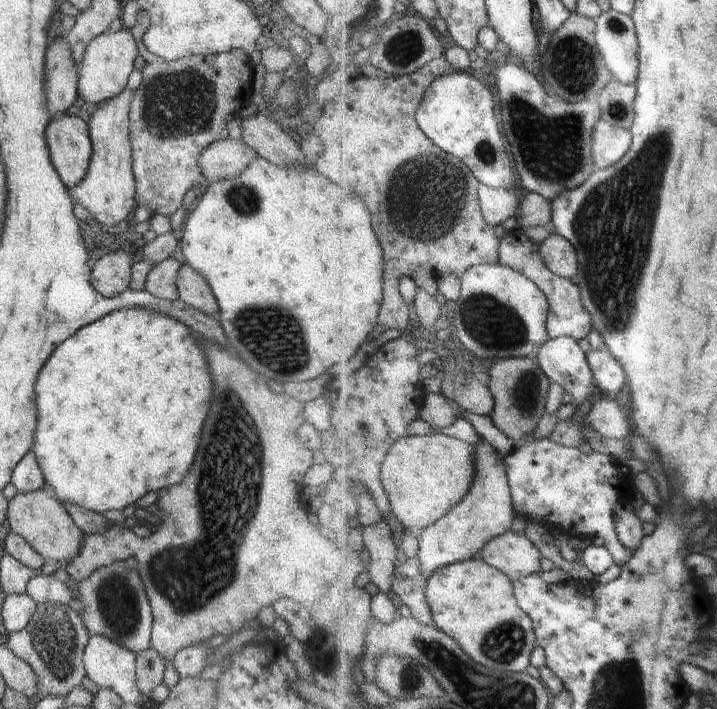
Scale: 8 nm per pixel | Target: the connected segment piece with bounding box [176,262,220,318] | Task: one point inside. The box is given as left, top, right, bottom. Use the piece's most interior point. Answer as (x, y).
(194, 291)

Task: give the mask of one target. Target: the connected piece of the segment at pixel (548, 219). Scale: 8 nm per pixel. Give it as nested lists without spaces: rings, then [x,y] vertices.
[[[526,192],[522,202],[522,214],[517,214],[518,222],[521,228],[543,226],[549,228],[552,226],[552,201],[544,198],[542,194]]]

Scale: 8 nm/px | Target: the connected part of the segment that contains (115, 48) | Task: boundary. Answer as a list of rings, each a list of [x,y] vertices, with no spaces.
[[[123,26],[118,32],[106,31],[96,36],[88,44],[82,64],[77,68],[77,96],[92,104],[100,104],[118,96],[126,88],[128,76],[134,70],[134,60],[138,55],[138,45],[131,29]]]

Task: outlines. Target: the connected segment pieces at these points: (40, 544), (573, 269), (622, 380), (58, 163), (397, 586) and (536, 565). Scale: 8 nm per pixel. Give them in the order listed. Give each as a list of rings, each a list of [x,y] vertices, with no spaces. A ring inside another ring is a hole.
[[[45,488],[28,493],[17,493],[8,501],[8,526],[11,531],[19,534],[30,546],[45,559],[70,560],[81,550],[84,532],[81,531],[74,520],[68,516],[61,501],[49,495]]]
[[[551,233],[550,237],[541,245],[548,268],[551,268],[554,274],[576,280],[580,268],[580,259],[574,244],[565,236]]]
[[[591,350],[588,353],[588,360],[594,370],[597,386],[602,391],[616,396],[624,390],[628,374],[624,370],[624,364],[610,350]]]
[[[75,115],[52,118],[46,128],[50,160],[64,186],[78,186],[88,172],[92,147],[87,123]]]
[[[398,573],[394,576],[393,592],[404,605],[410,608],[412,615],[420,619],[420,622],[436,627],[434,611],[428,602],[428,596],[426,596],[425,588],[420,580]]]
[[[510,530],[484,546],[479,557],[491,566],[504,571],[515,583],[532,574],[542,573],[542,550],[526,534],[516,534]]]

